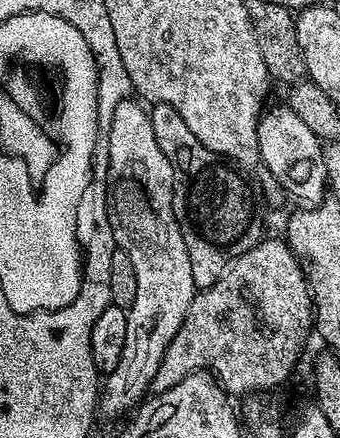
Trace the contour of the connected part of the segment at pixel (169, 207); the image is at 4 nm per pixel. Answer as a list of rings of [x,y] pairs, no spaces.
[[[136,98],[122,99],[112,108],[113,115],[111,111],[107,119],[109,179],[114,182],[109,191],[107,227],[113,234],[114,244],[125,251],[127,257],[131,257],[131,265],[135,265],[135,301],[127,309],[127,345],[123,345],[123,357],[119,357],[117,368],[110,375],[104,376],[103,390],[99,395],[100,410],[109,415],[121,415],[129,410],[132,412],[146,398],[159,369],[159,361],[163,361],[163,353],[167,353],[171,337],[179,333],[179,325],[183,325],[183,317],[187,317],[187,309],[198,290],[191,277],[191,257],[187,257],[187,245],[183,245],[183,233],[173,208],[171,161],[163,157],[163,149],[159,149],[159,141],[155,141],[155,129],[151,129],[149,111],[140,105],[142,106]]]

